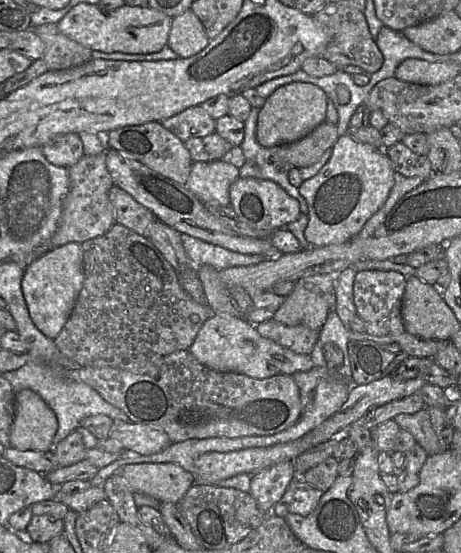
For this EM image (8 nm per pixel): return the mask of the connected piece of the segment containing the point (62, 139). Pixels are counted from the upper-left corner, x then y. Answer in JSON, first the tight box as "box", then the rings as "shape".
{"box":[42,133,84,168],"shape":[[[67,133],[45,144],[42,153],[51,164],[69,168],[84,156],[83,143],[79,134]]]}

